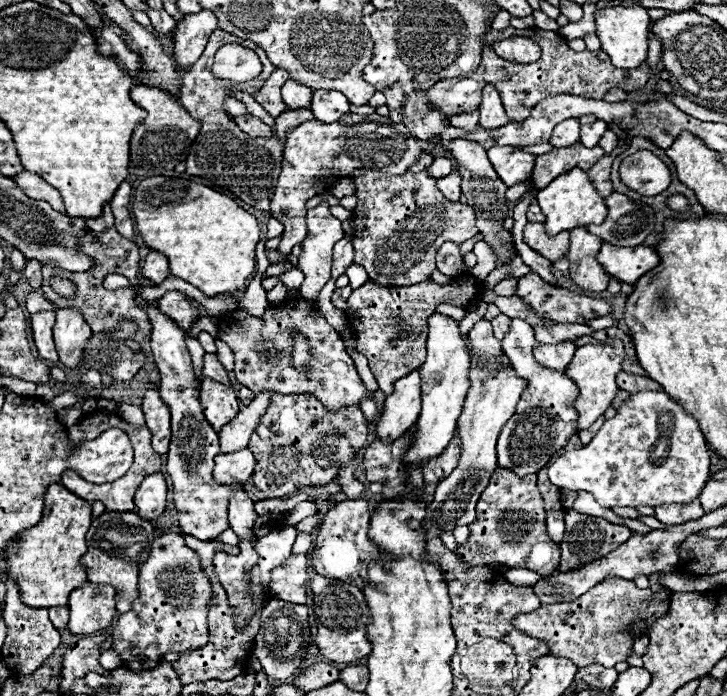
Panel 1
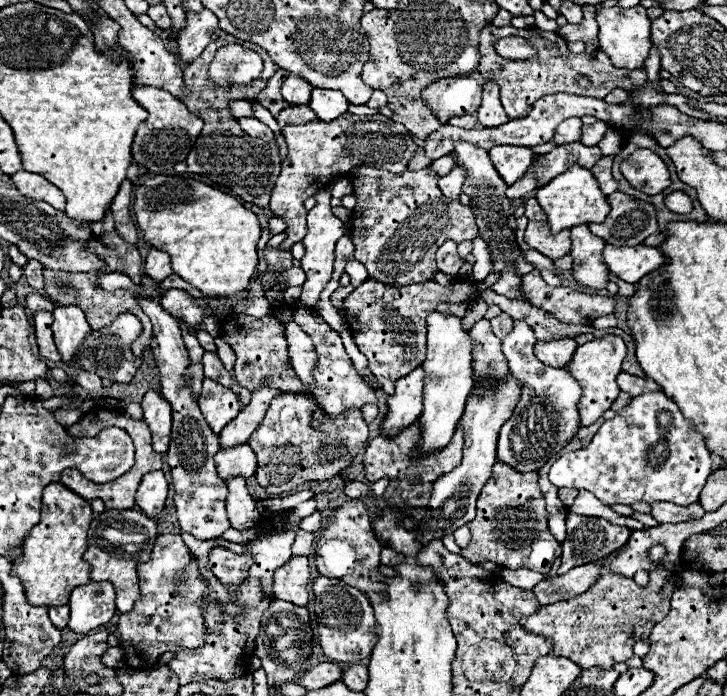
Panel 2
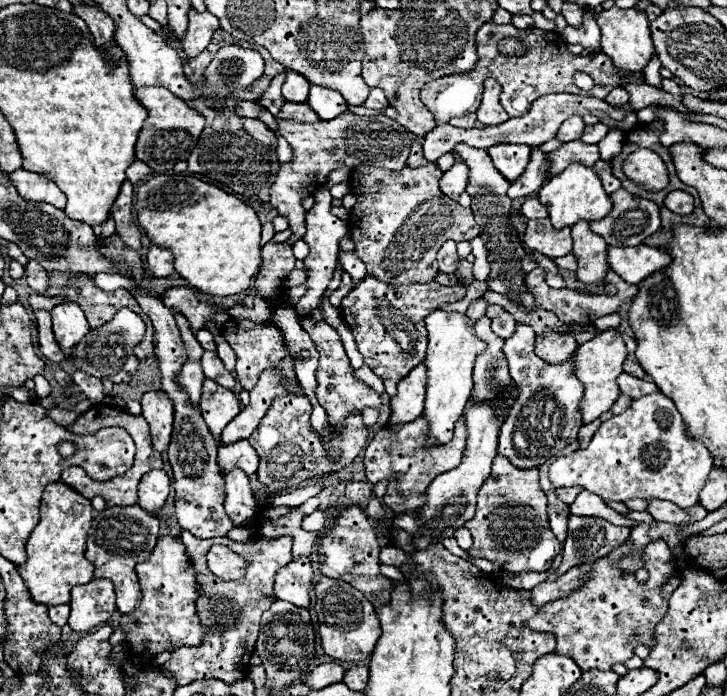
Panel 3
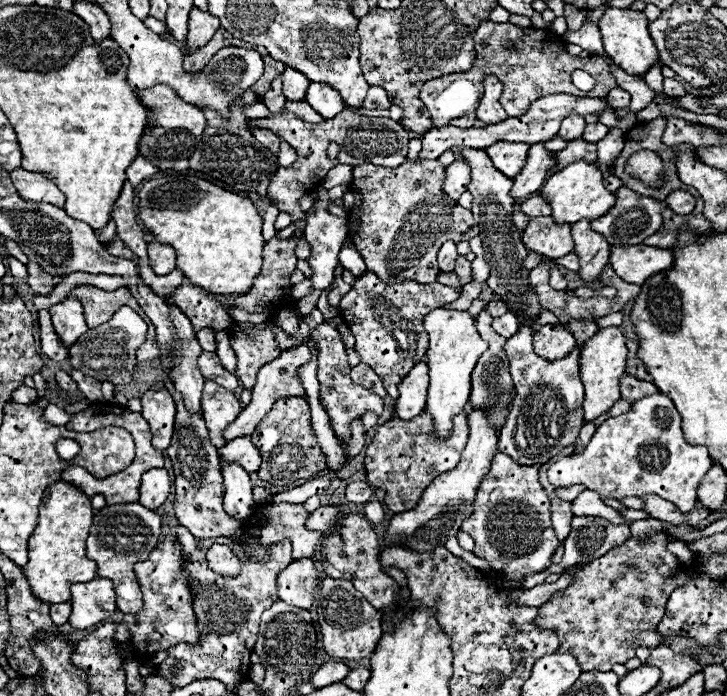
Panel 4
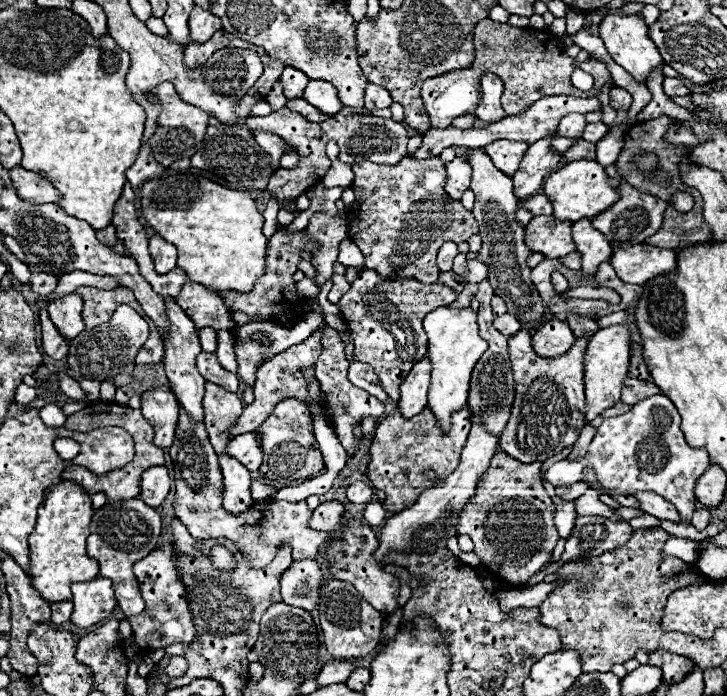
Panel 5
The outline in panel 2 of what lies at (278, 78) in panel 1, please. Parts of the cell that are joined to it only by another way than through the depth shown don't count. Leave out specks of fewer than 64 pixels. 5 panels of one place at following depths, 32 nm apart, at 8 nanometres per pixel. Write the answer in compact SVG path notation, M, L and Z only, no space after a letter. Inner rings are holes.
M278 70L278 72L268 80L264 92L260 92L258 98L256 98L266 110L272 112L272 116L278 116L278 114L284 110L284 106L286 106L284 100L282 100L282 96L280 96L280 88L282 88L282 84L284 84L286 78L288 78L288 72Z

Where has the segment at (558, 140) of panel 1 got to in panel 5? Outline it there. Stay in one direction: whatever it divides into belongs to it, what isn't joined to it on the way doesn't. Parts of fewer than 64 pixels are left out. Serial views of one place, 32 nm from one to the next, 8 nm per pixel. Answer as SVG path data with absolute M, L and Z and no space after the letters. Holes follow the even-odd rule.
M568 114L560 120L560 128L558 128L558 134L564 136L564 138L582 138L582 132L584 132L584 124L586 124L586 118L584 114Z

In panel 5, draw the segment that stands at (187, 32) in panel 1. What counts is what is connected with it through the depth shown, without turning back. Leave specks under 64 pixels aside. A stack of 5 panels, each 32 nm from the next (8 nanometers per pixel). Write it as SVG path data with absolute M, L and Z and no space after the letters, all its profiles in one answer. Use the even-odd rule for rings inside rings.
M196 6L190 12L190 44L194 44L194 42L204 44L220 28L222 28L220 18L214 16L210 10L202 10Z

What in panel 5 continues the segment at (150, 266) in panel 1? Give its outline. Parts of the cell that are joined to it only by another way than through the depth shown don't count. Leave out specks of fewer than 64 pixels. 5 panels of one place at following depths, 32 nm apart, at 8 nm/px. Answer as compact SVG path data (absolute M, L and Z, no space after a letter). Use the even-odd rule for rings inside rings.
M152 236L150 238L150 256L154 260L154 268L158 274L166 274L170 270L176 268L176 246L160 240L160 236Z

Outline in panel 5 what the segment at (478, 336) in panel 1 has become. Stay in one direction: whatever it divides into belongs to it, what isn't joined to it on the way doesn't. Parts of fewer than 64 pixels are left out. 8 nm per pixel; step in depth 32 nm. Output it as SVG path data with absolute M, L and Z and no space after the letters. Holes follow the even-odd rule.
M488 280L480 282L480 290L476 294L476 300L480 302L480 310L478 310L478 326L480 326L480 336L484 340L488 340L490 348L482 354L482 358L476 362L474 372L472 372L472 380L470 380L470 396L468 396L468 406L474 414L480 414L480 418L484 420L486 428L500 436L508 418L510 418L510 410L512 410L512 402L514 402L514 378L512 378L512 366L508 364L508 350L506 350L506 336L502 336L498 330L492 328L492 312L490 312L490 300L494 298L494 292L488 284Z

